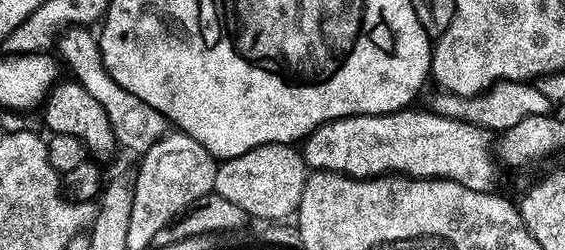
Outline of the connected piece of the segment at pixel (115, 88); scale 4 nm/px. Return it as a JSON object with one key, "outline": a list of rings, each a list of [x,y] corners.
{"outline":[[[72,27],[59,38],[58,49],[68,56],[68,61],[72,64],[71,76],[80,82],[98,103],[106,111],[110,123],[114,127],[119,144],[129,145],[132,149],[147,151],[154,143],[158,143],[162,138],[169,136],[170,123],[150,103],[142,103],[138,95],[130,95],[126,87],[114,83],[114,79],[104,70],[104,63],[100,57],[100,47],[95,36],[88,34],[89,30],[84,27]]]}

